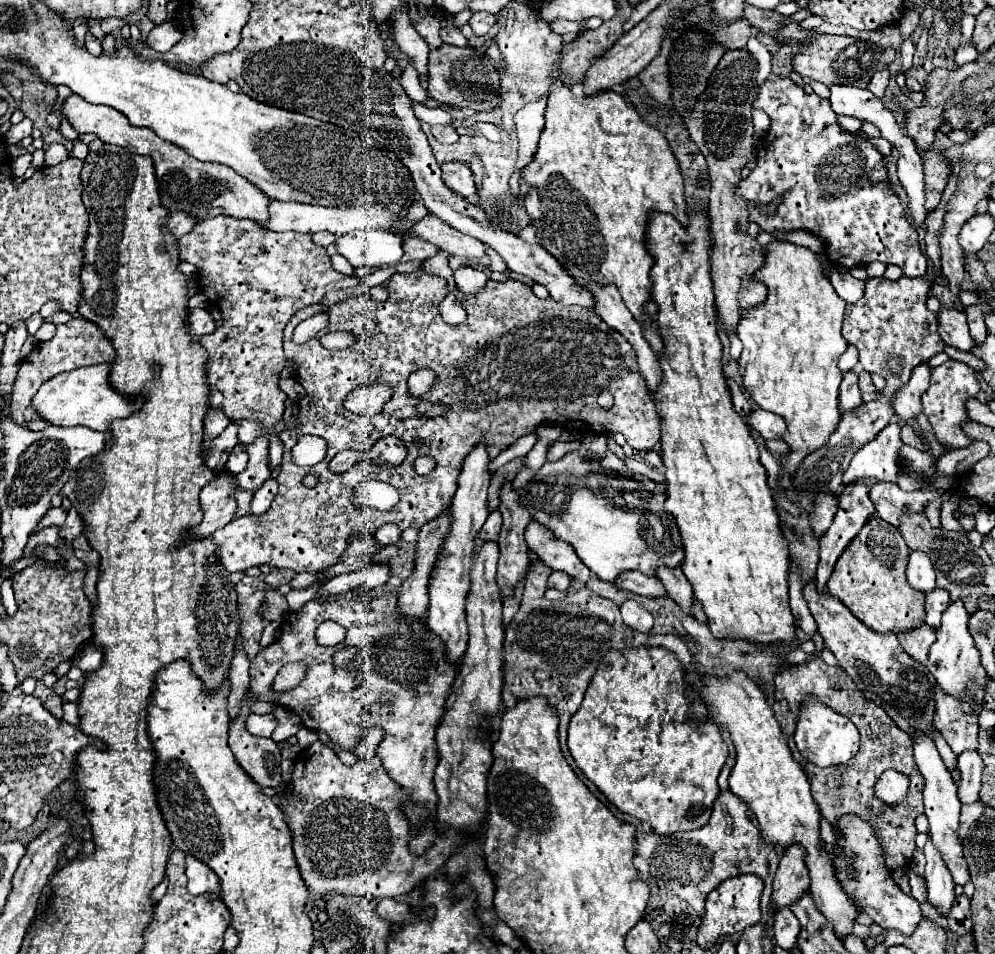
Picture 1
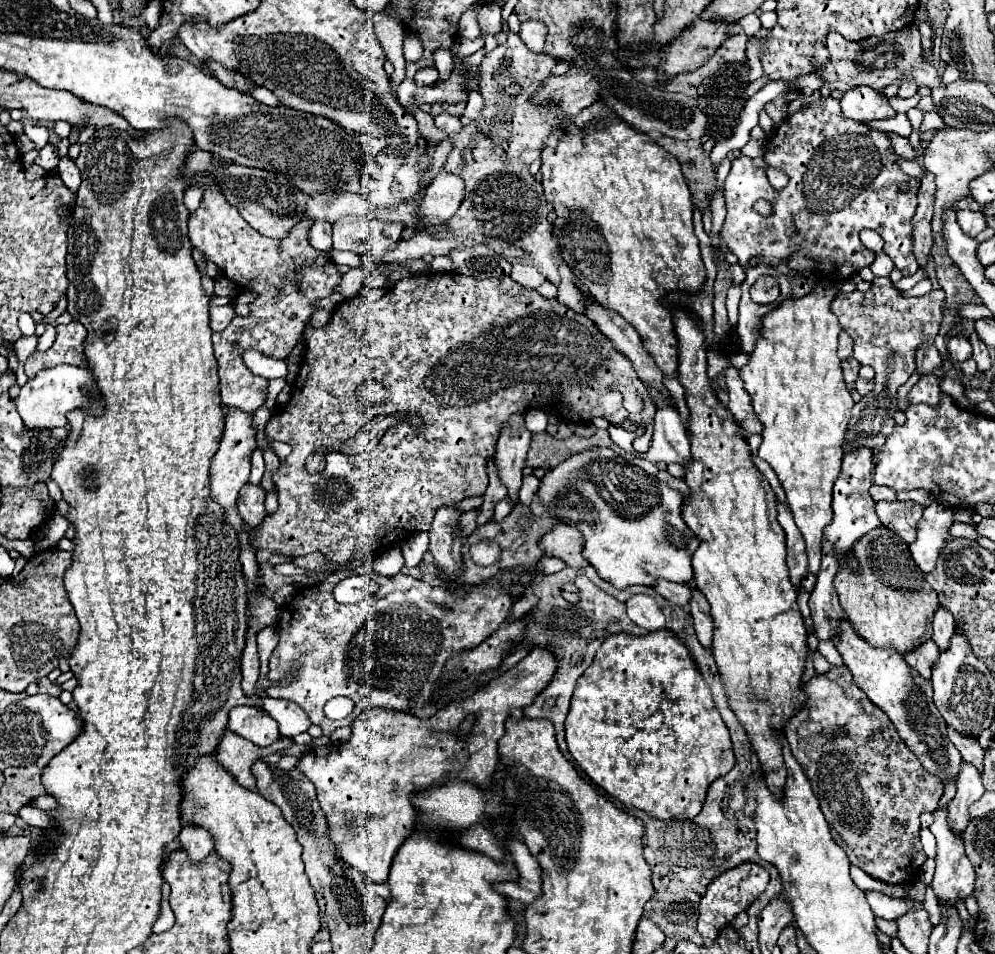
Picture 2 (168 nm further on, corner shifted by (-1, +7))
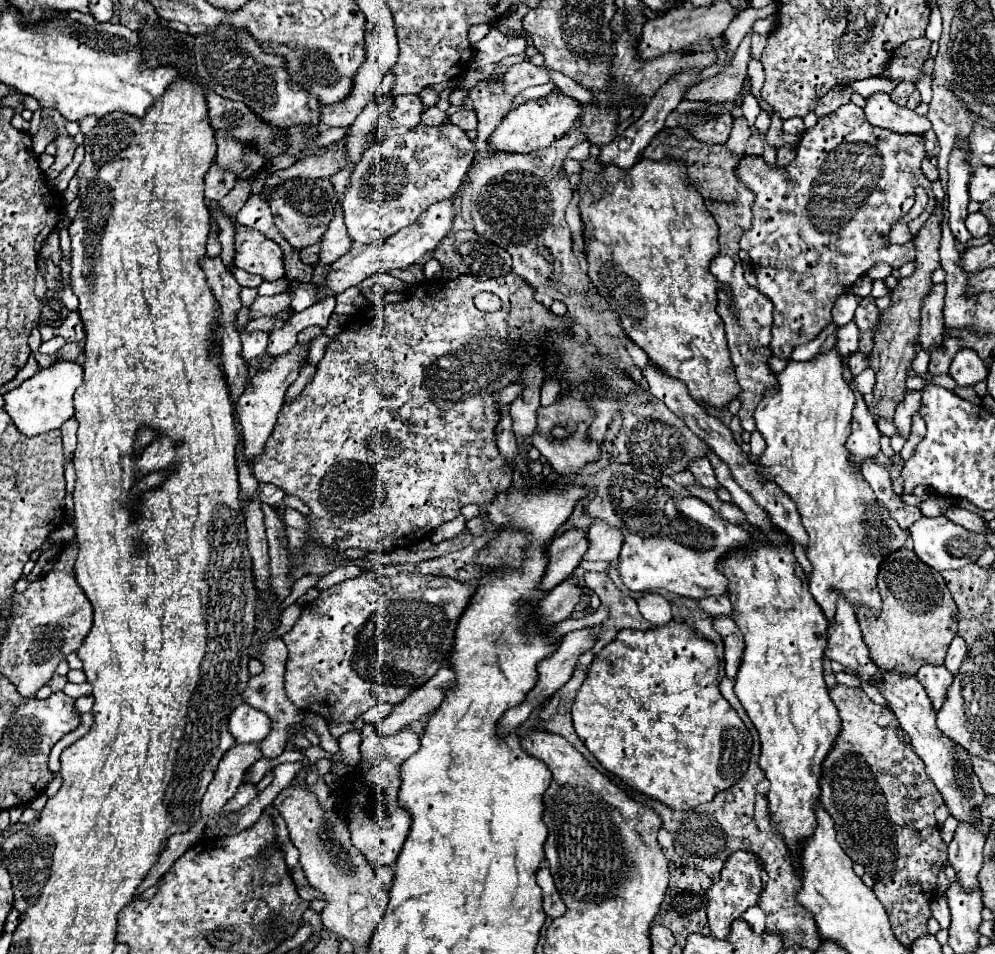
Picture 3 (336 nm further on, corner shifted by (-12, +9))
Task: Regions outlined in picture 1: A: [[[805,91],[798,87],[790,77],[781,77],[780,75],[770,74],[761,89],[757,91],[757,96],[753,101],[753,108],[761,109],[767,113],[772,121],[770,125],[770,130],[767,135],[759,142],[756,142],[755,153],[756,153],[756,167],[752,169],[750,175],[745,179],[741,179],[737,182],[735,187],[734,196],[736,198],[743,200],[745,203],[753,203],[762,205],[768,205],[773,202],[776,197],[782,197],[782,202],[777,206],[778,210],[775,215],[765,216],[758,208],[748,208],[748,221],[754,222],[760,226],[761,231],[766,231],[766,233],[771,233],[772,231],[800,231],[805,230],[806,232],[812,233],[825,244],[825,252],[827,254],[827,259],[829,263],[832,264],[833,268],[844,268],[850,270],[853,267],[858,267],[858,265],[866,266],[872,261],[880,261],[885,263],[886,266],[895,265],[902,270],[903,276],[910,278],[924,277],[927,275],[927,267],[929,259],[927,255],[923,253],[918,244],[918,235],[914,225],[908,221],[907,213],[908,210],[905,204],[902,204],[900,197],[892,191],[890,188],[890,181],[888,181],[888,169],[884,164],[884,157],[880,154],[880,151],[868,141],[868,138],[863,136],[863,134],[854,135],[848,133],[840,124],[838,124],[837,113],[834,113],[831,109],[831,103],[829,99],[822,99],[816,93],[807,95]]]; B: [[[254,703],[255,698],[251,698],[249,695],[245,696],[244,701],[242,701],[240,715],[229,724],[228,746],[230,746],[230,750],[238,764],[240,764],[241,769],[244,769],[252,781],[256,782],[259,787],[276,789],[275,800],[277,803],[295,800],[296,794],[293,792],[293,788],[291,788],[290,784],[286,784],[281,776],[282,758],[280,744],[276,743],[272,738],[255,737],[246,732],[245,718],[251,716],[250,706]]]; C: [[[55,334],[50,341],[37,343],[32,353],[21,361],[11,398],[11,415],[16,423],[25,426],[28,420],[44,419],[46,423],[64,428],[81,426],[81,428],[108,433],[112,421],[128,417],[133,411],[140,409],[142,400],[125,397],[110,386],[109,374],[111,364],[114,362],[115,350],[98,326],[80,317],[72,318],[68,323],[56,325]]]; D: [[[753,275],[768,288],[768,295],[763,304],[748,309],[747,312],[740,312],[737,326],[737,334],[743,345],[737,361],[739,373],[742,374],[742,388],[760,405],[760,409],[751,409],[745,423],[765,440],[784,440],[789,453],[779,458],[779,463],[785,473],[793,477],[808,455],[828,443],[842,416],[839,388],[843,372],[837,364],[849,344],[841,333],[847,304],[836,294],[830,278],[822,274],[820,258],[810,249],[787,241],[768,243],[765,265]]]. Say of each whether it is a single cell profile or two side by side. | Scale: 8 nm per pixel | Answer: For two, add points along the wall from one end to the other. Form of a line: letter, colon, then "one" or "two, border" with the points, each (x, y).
A: one
B: one
C: two, border (110, 364), (92, 363), (59, 372), (47, 379), (31, 397), (31, 408), (40, 418)
D: two, border (760, 408), (773, 412), (784, 421), (785, 428), (781, 435), (782, 437)

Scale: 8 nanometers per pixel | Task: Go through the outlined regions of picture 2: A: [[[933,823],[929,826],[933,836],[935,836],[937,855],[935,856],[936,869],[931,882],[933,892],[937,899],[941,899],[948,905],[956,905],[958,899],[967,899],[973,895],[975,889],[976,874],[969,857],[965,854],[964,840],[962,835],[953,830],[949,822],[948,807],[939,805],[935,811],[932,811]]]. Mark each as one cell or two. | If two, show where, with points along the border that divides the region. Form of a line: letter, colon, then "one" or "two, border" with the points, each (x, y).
A: one

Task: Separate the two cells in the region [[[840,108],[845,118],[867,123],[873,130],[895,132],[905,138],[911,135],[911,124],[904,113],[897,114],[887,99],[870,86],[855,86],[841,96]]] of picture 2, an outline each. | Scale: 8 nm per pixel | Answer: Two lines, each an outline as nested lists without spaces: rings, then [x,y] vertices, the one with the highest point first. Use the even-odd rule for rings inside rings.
[[[858,85],[845,91],[839,102],[845,118],[860,123],[889,119],[896,114],[887,99],[870,86]]]
[[[904,113],[895,114],[889,119],[868,121],[867,126],[873,130],[879,130],[882,132],[895,132],[905,138],[909,138],[911,135],[911,124],[907,119],[907,115]]]

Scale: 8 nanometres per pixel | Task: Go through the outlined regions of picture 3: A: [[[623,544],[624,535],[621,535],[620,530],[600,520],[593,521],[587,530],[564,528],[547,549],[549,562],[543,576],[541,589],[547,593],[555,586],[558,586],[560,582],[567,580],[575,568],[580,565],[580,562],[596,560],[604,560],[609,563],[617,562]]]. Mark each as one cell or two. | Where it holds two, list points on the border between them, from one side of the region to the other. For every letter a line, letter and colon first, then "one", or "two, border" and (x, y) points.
A: two, border (587, 530), (588, 546), (583, 555), (583, 560)

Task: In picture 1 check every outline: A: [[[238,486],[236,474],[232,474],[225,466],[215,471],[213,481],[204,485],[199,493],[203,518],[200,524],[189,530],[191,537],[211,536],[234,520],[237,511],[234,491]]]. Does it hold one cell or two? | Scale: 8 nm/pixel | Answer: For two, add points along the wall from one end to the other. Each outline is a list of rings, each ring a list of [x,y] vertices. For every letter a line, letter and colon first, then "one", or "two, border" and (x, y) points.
A: one

